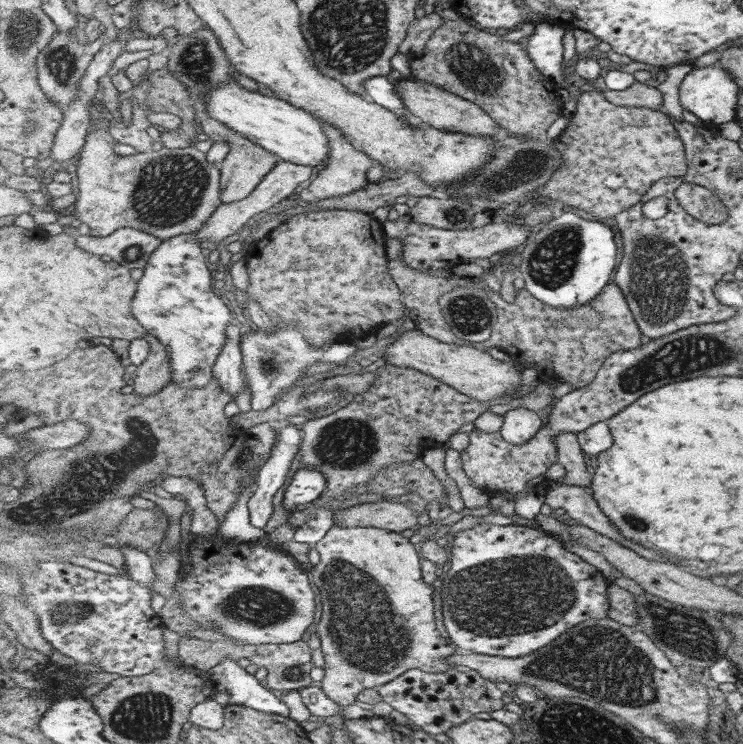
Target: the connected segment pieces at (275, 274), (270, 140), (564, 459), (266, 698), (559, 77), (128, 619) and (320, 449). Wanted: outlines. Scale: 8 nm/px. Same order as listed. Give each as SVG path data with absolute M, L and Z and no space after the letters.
M328 210L328 211L311 211L304 212L298 216L293 216L287 222L278 226L267 237L254 245L254 247L245 256L246 268L249 276L249 286L245 290L246 299L254 299L262 310L267 314L269 319L276 325L295 325L301 327L302 335L307 337L307 341L315 347L319 345L327 345L327 341L331 341L333 337L347 338L347 342L357 341L361 337L369 334L377 334L379 329L385 324L394 323L400 318L407 316L407 310L404 306L404 300L401 294L401 288L397 286L397 282L389 272L389 258L387 258L387 240L385 225L379 222L371 213L353 211L353 210Z
M229 82L223 86L213 87L211 94L207 94L207 111L219 121L229 125L231 129L250 138L251 141L261 145L263 148L277 154L283 161L294 162L302 166L311 166L312 168L325 167L325 162L329 160L331 154L330 138L327 137L324 129L325 123L321 118L315 117L305 109L291 104L289 101L280 99L277 96L266 96L258 91L249 91L241 88L237 82Z
M565 432L555 438L558 444L559 463L565 468L566 474L558 481L561 484L573 484L583 486L591 491L594 473L587 470L585 452L579 443L578 433Z
M226 658L209 672L217 682L219 691L230 694L227 704L241 704L260 712L289 716L289 706L281 697L277 698L273 690L262 685L237 660Z
M543 21L536 25L534 34L529 37L527 53L543 75L553 80L559 87L565 82L567 74L563 70L565 54L565 27Z
M121 546L125 558L123 568L126 577L104 574L86 567L71 563L46 561L39 562L43 566L39 578L27 580L27 588L23 594L33 612L39 615L41 630L47 641L66 657L74 659L81 665L94 665L102 672L117 674L119 677L144 676L156 669L166 667L169 664L167 654L167 642L165 642L165 622L163 618L153 610L151 606L152 592L147 586L155 582L153 561L145 551L135 546Z
M380 358L371 364L371 370L377 373L377 380L363 395L361 403L351 402L349 406L337 410L329 416L308 420L301 426L303 430L301 468L315 468L325 474L327 490L324 499L347 500L353 498L355 486L367 486L381 470L389 470L391 466L402 465L403 462L415 462L425 450L443 447L452 434L467 422L475 422L481 414L489 411L487 401L479 401L463 394L463 391L449 386L445 382L421 370L407 366L397 366Z

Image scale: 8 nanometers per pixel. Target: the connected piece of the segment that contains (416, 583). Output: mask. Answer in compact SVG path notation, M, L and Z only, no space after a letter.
M334 524L331 530L327 532L325 538L320 540L315 547L320 554L320 563L314 566L312 573L312 581L320 592L320 600L322 602L322 617L316 628L317 635L321 640L321 649L324 653L326 664L323 667L325 676L322 680L322 690L328 695L329 699L337 701L344 708L347 705L353 705L358 702L358 695L363 690L369 688L381 688L385 684L399 679L405 675L408 670L420 669L423 673L444 674L448 670L460 668L459 665L452 665L448 659L462 653L461 650L452 642L451 638L443 638L441 632L437 628L437 606L435 606L435 587L432 584L425 582L423 579L422 559L418 549L419 545L409 542L409 538L401 536L400 533L391 530L381 529L379 527L343 527L339 524Z

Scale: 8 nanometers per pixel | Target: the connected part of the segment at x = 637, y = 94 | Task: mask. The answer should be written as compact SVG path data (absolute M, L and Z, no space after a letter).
M638 81L627 90L605 90L605 95L609 102L630 107L649 107L663 110L666 104L663 92L657 86L651 87L647 83Z

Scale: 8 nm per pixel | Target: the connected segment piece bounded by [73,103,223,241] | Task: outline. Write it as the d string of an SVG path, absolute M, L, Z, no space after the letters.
M89 105L91 122L84 149L80 152L77 167L79 195L73 215L90 228L95 237L112 236L116 230L135 228L147 232L162 241L183 234L192 234L201 229L222 206L222 171L215 163L210 163L207 153L193 146L147 151L135 155L121 156L115 151L115 138L109 133L110 119L106 111Z

